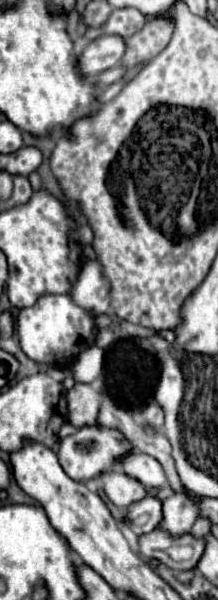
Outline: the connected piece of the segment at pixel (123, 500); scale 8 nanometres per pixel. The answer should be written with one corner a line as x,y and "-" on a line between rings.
107,470
97,480
101,482
107,498
119,508
127,508
129,504
147,496
145,486
121,470

